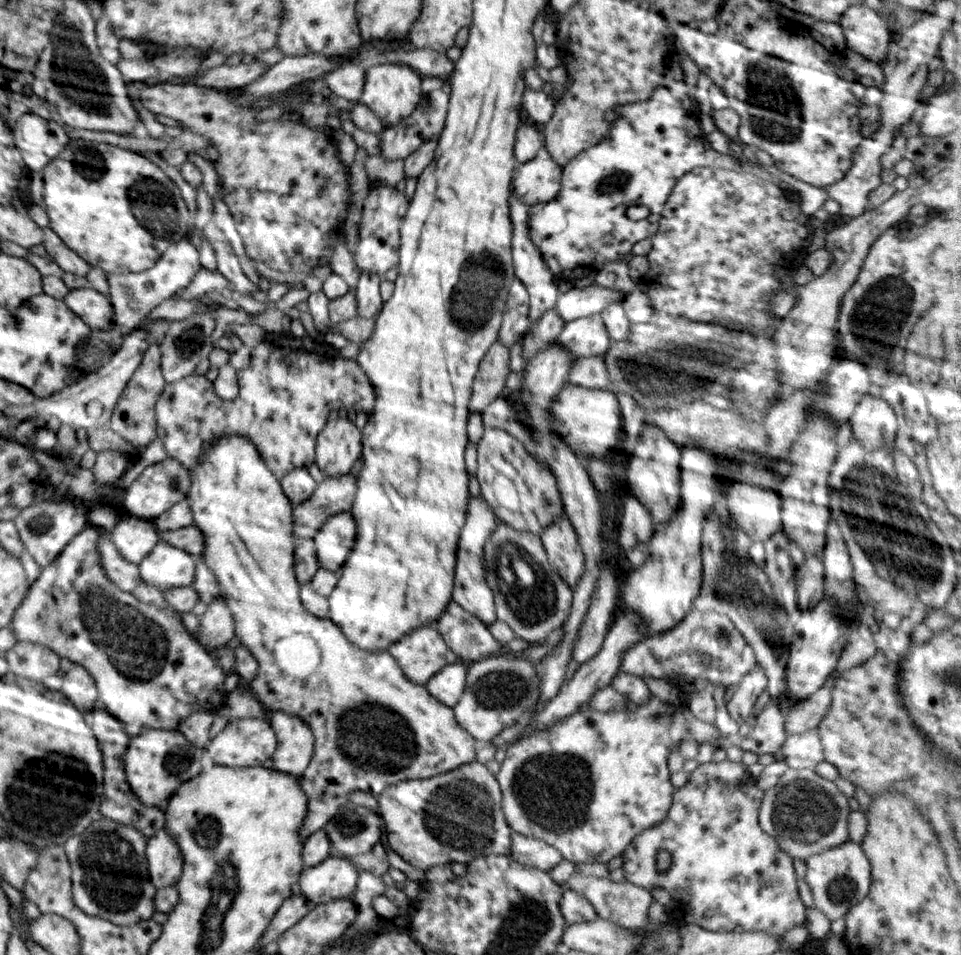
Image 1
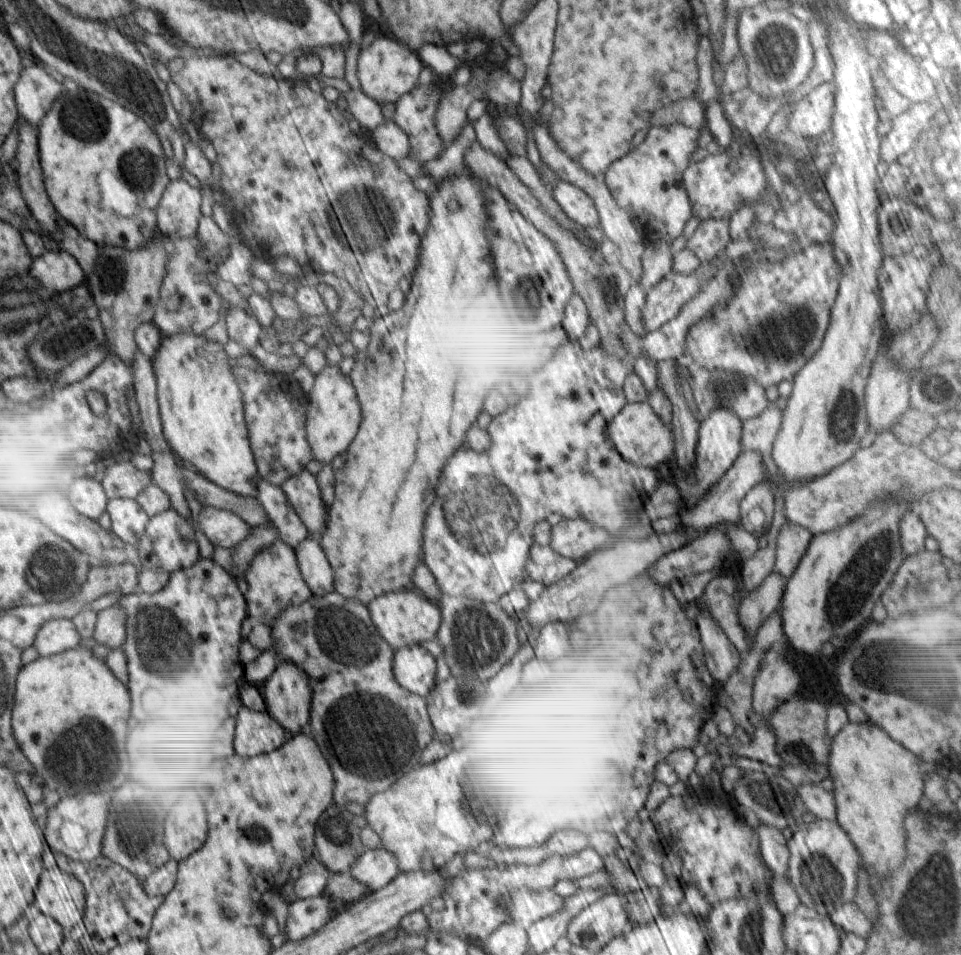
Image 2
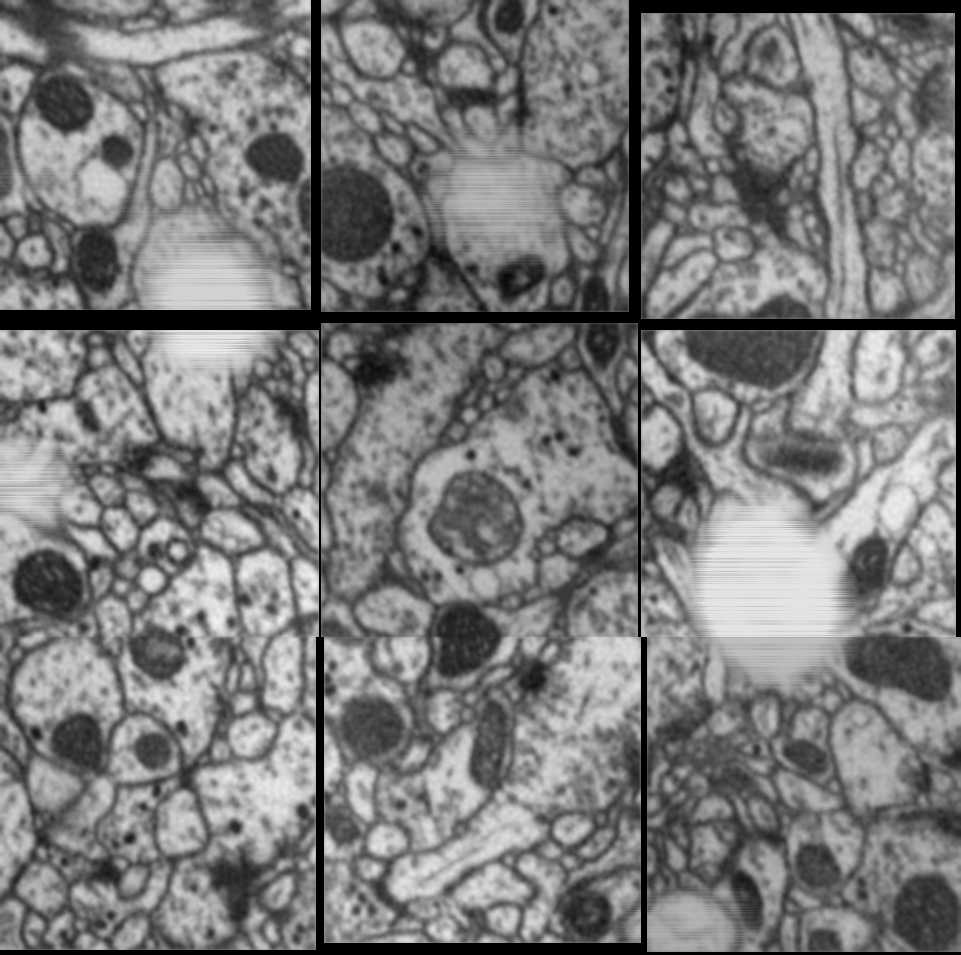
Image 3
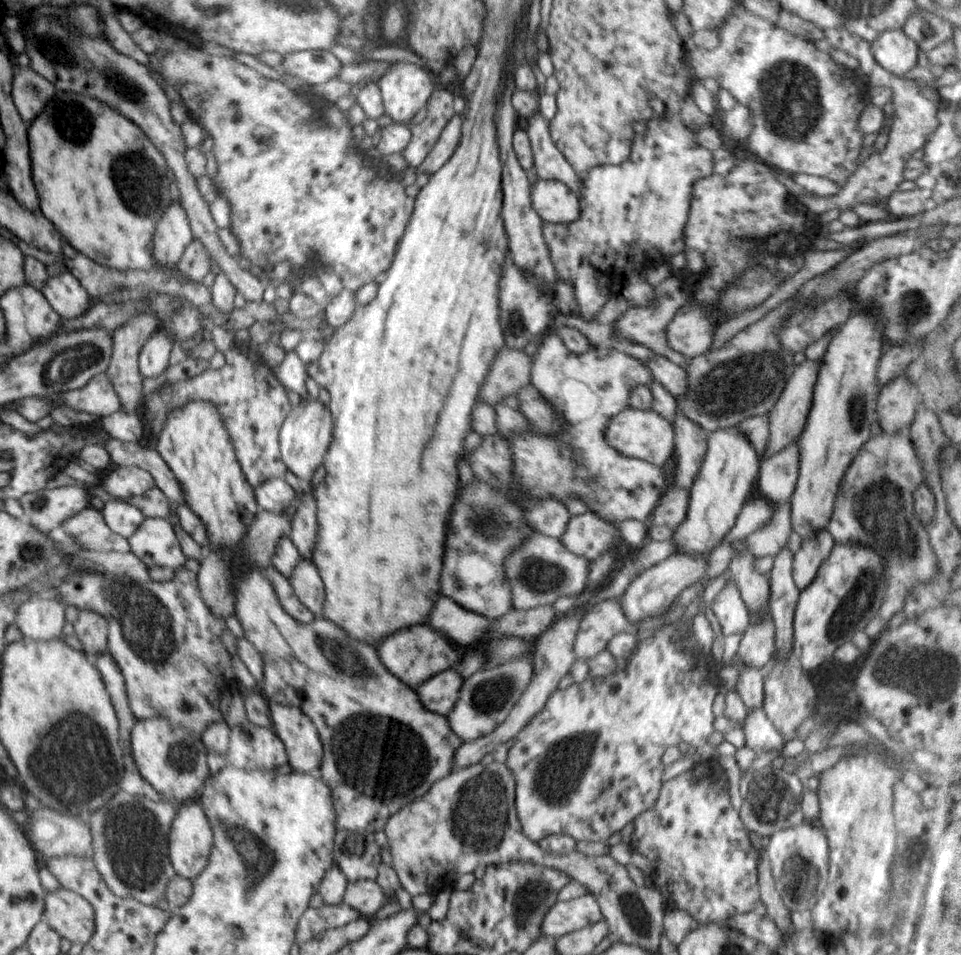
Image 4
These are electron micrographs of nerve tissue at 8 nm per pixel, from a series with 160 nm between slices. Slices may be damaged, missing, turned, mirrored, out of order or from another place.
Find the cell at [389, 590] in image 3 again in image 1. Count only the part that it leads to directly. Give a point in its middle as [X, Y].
[423, 652]

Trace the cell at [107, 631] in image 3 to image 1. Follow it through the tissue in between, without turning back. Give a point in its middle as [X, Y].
[77, 686]

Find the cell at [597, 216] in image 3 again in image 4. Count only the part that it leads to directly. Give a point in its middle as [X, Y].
[555, 203]

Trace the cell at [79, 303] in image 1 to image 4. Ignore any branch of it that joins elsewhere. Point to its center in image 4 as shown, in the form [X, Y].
[68, 297]

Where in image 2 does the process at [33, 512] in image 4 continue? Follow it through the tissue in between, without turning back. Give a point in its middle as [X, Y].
[90, 499]

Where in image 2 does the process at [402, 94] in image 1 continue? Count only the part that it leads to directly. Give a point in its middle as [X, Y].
[387, 70]

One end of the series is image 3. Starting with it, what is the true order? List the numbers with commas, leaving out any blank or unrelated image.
3, 2, 4, 1

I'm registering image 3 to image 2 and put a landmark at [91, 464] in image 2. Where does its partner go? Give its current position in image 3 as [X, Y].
[90, 475]

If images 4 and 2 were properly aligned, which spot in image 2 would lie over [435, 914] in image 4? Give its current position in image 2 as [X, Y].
[428, 896]

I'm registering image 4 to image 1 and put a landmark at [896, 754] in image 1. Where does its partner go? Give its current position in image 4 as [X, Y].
[870, 751]

